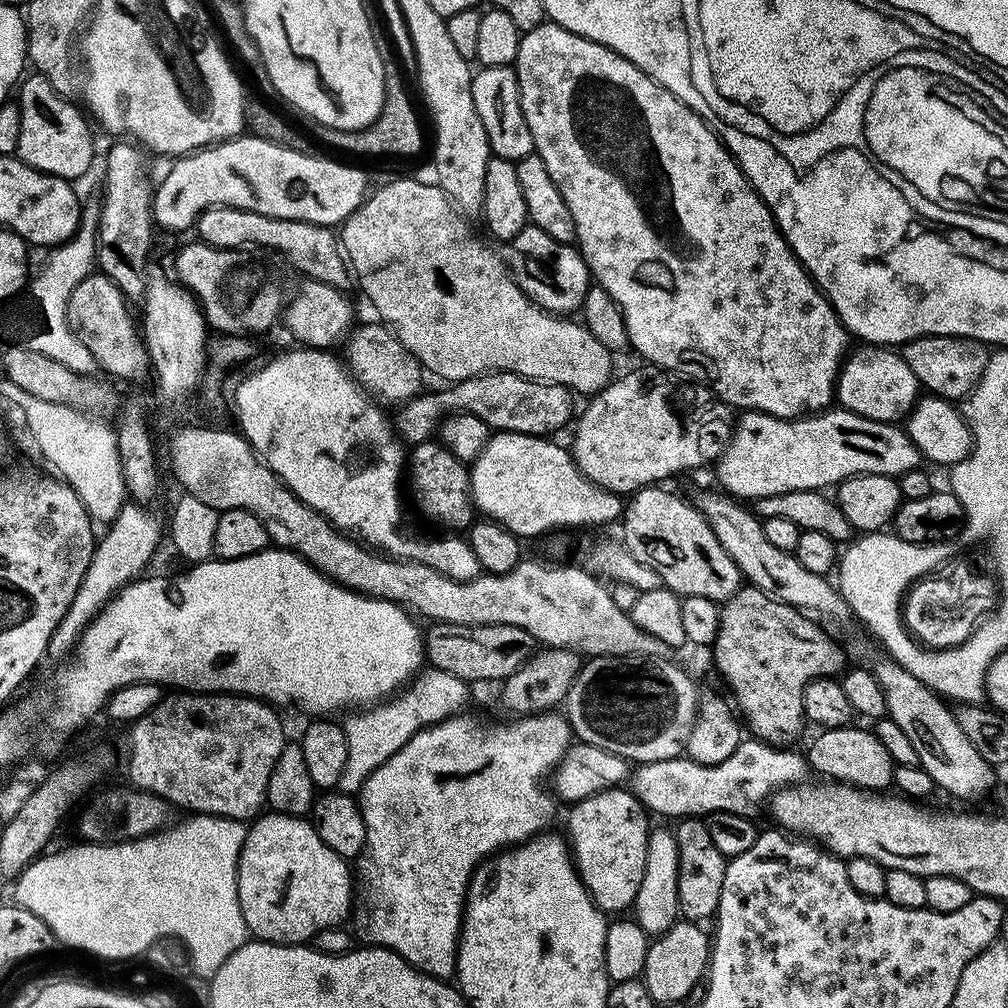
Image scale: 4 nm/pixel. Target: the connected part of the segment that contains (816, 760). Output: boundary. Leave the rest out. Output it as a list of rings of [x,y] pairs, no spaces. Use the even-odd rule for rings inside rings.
[[[857,726],[843,728],[825,728],[817,731],[812,745],[806,751],[808,767],[817,777],[827,778],[838,784],[851,784],[854,788],[863,788],[870,792],[880,792],[892,788],[892,775],[896,765],[892,763],[890,753],[878,742],[875,731]]]

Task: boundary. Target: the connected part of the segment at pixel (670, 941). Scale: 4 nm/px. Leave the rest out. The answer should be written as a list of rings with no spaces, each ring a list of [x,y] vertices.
[[[677,922],[673,928],[649,943],[643,982],[657,1005],[687,1001],[696,983],[705,979],[710,959],[710,936],[699,923]]]

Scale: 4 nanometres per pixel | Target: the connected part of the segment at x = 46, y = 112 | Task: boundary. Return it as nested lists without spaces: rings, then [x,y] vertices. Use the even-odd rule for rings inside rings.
[[[30,76],[18,88],[22,130],[18,134],[15,155],[34,170],[76,182],[79,176],[84,176],[91,170],[92,159],[96,156],[96,148],[92,145],[92,132],[88,129],[89,117],[83,111],[80,113],[71,104],[73,101],[69,97],[56,92],[45,76]]]

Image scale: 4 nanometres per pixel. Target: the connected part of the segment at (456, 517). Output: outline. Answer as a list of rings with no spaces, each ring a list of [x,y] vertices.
[[[435,439],[423,440],[420,444],[415,445],[410,452],[410,468],[412,464],[412,496],[416,499],[416,504],[432,520],[437,520],[444,530],[461,530],[467,529],[473,523],[474,505],[472,502],[472,477],[470,475],[469,465],[462,463],[442,442]]]

